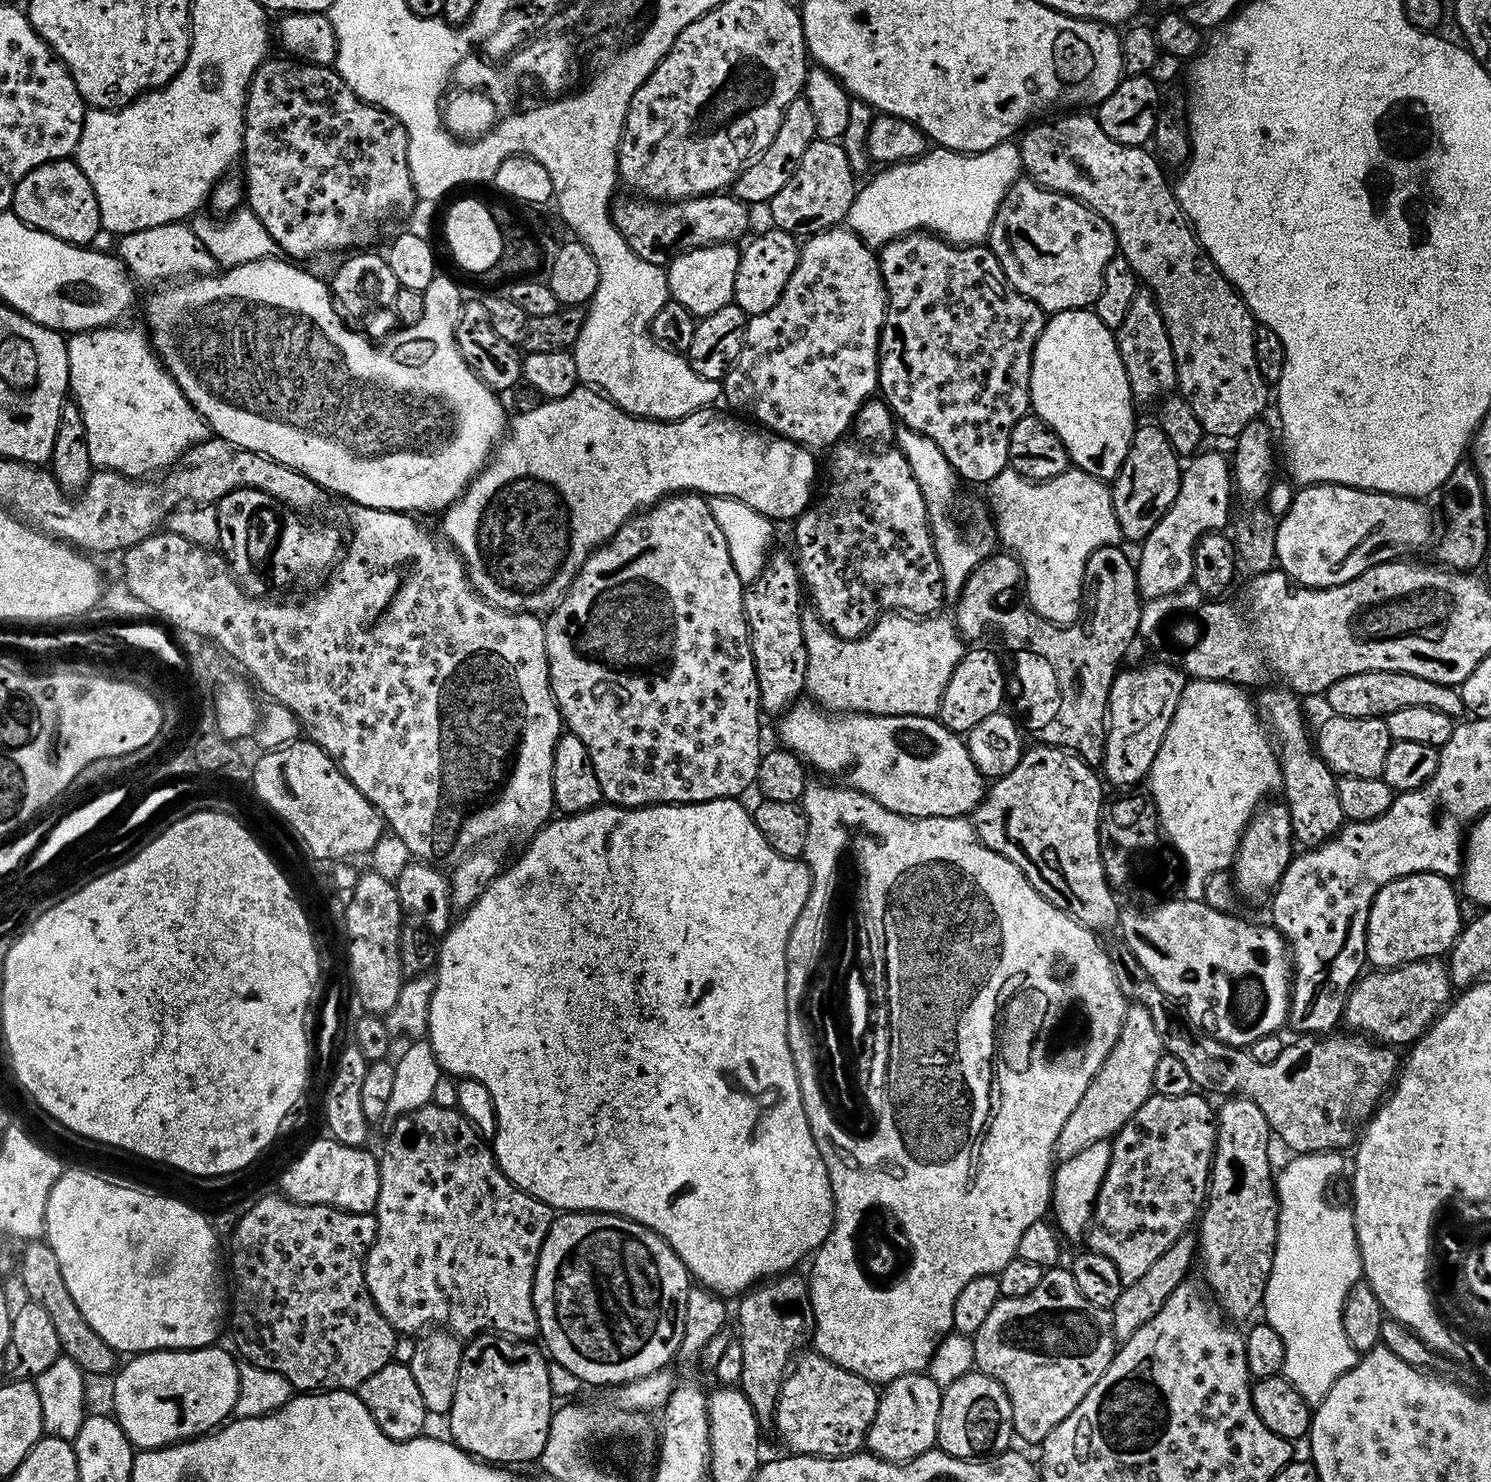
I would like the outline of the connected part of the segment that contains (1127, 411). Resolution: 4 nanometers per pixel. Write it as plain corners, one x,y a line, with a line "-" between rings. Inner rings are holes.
1095,311
1058,312
1047,321
1032,362
1032,408
1065,444
1075,467
1103,482
1112,482
1119,477
1138,436
1138,405
1133,400
1130,378
1117,344
1117,333
1107,328

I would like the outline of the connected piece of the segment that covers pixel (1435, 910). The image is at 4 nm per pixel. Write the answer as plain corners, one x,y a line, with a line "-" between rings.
1418,872
1414,876
1402,876
1400,880
1390,882
1378,894
1378,898
1372,907
1372,914
1370,916
1370,926
1368,927
1368,964
1376,970
1391,970
1399,968
1406,964
1415,964
1417,962
1425,961
1427,958
1437,952
1437,950
1444,949
1448,944
1454,944
1461,935
1462,923
1460,924
1460,900
1456,897
1456,892
1452,889
1453,881
1442,875
1436,875
1432,872

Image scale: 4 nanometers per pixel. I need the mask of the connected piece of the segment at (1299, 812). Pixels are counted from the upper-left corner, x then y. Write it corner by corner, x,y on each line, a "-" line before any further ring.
1289,755
1282,768
1282,791
1288,795
1286,804
1292,809
1295,839
1300,842
1306,839
1327,842
1335,837
1345,823
1336,789
1338,777
1321,757
1319,760
1314,755

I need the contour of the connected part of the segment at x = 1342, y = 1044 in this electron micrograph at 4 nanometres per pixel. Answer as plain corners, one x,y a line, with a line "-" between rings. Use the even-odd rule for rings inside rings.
1301,1035
1300,1037
1296,1038
1298,1040
1294,1041
1292,1044
1287,1043
1283,1047
1277,1060
1271,1063
1265,1063
1264,1067
1260,1068
1260,1070
1256,1068
1256,1096
1258,1096
1258,1101
1256,1101
1255,1104
1260,1110
1262,1110
1266,1117
1266,1126
1269,1127
1268,1143
1272,1147
1280,1148
1280,1146
1285,1146
1286,1149
1294,1152
1293,1155
1300,1156
1307,1155
1309,1151
1345,1151
1353,1145
1353,1142
1355,1141
1355,1138
1358,1134
1358,1129
1363,1125
1364,1122
1363,1118
1361,1120
1360,1117
1365,1115
1364,1117
1368,1118
1375,1113
1377,1106
1384,1098
1382,1097
1384,1092
1386,1091
1386,1094
1389,1091
1391,1084
1395,1081
1400,1066
1400,1062
1397,1062
1395,1056
1386,1049
1372,1046
1362,1041
1365,1039
1362,1039
1361,1037
1353,1037
1354,1038
1346,1038
1344,1040
1328,1040
1332,1038
1322,1039
1317,1035

